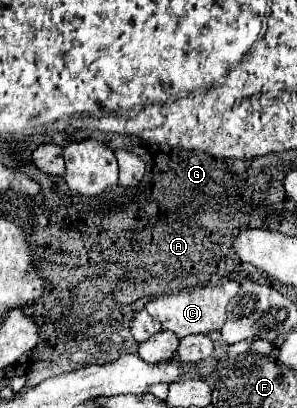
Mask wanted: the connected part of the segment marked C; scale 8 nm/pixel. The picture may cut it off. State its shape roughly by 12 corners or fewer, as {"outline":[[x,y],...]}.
{"outline":[[239,282],[157,296],[145,308],[179,338],[223,328]]}

